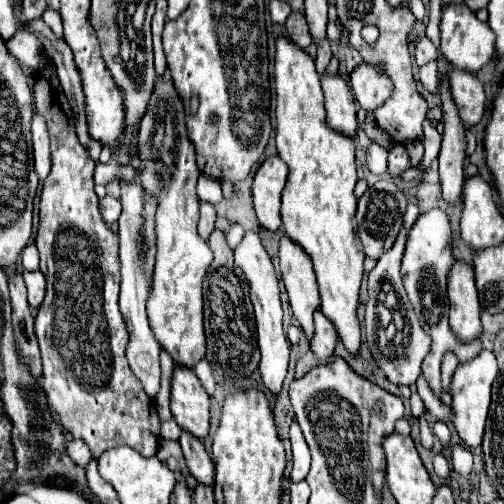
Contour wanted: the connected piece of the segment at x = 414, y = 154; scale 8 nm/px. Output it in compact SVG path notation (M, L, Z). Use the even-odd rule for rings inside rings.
M418 140L418 142L408 142L408 144L406 144L406 150L408 150L408 156L410 156L410 164L412 164L412 166L418 166L418 164L420 164L420 158L422 158L422 154L424 154L422 142L420 142L420 140Z

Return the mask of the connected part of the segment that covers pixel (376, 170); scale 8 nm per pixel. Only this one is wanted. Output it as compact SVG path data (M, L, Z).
M370 144L368 152L366 152L366 164L368 164L372 174L382 174L386 170L386 166L388 166L386 156L388 156L388 152L382 146Z

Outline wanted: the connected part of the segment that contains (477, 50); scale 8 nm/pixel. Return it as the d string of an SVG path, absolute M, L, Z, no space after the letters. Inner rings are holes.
M450 4L450 6L442 8L440 52L454 68L476 74L482 66L486 66L494 58L494 50L496 50L494 32L488 28L488 24L480 22L466 4Z

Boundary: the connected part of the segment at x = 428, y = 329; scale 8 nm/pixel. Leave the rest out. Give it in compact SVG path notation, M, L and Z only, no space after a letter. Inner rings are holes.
M428 210L424 212L416 224L410 230L408 242L406 242L406 250L404 250L404 258L402 258L402 280L404 280L404 288L408 292L410 302L416 308L416 314L420 318L420 324L424 328L424 332L432 338L432 348L428 352L428 356L424 358L422 364L422 374L424 378L430 382L432 390L436 396L440 396L442 386L440 386L440 362L444 352L452 350L460 362L472 360L476 354L482 352L482 342L480 340L470 340L468 344L464 344L462 340L456 340L456 336L452 336L452 328L448 324L448 292L446 292L446 274L454 262L454 254L452 254L452 234L450 234L450 222L444 210Z

